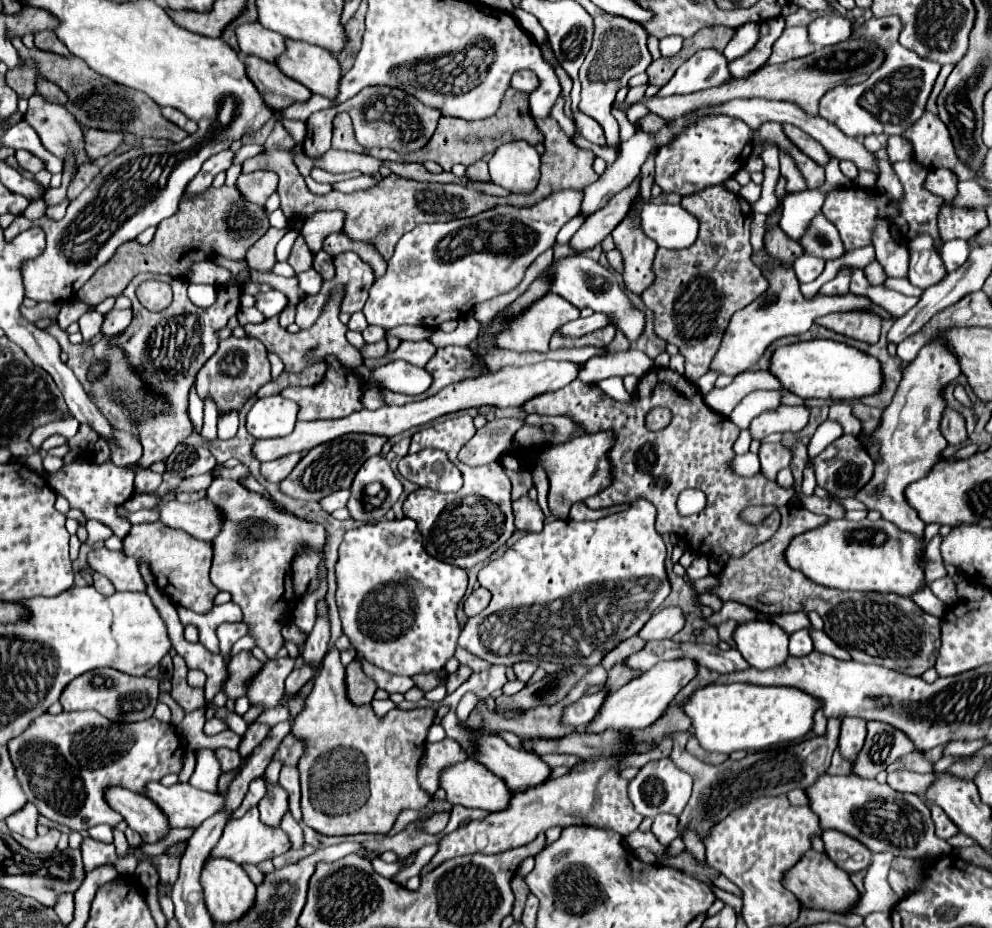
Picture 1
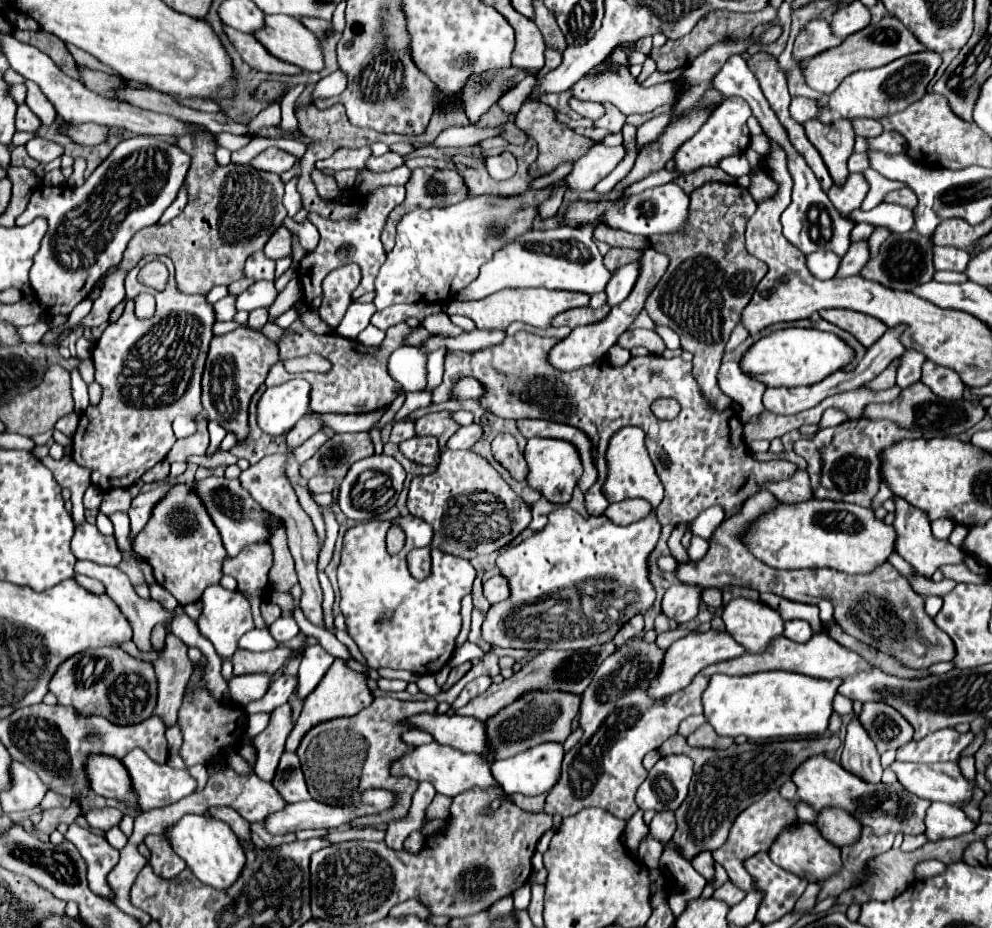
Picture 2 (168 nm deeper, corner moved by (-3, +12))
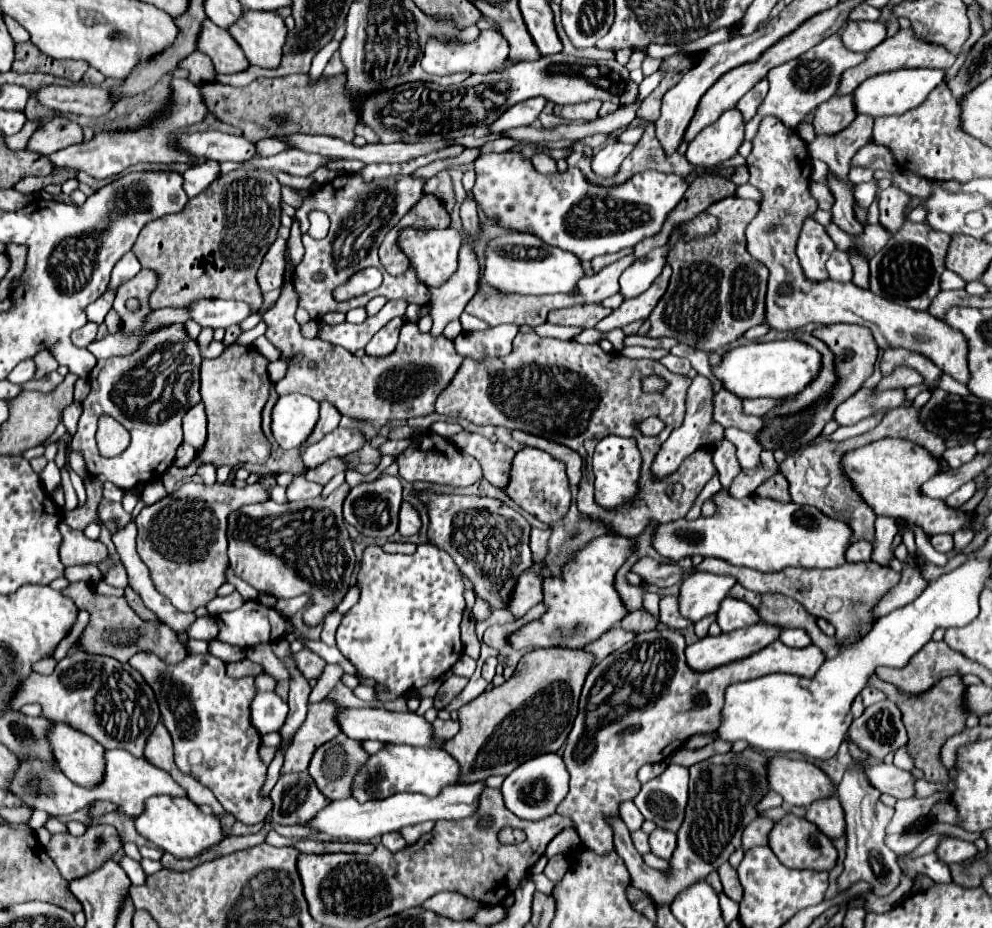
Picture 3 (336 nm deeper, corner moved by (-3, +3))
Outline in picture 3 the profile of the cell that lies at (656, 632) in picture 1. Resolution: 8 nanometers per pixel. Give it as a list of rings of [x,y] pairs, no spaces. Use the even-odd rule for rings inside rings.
[[[692,571],[680,591],[680,613],[694,623],[718,611],[720,601],[734,587],[736,579],[728,575],[712,575],[708,571]]]

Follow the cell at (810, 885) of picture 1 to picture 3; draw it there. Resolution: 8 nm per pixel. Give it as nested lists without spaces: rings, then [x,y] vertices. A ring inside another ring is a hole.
[[[786,813],[780,821],[774,823],[772,831],[768,833],[768,847],[774,851],[774,855],[780,859],[780,863],[790,869],[830,871],[838,857],[832,841],[820,829],[816,829],[816,825],[812,825],[808,819],[796,817],[794,813]]]

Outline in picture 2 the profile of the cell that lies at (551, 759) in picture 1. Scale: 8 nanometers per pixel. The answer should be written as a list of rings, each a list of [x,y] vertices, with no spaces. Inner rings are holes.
[[[556,742],[538,744],[536,748],[530,748],[528,752],[516,754],[516,756],[512,756],[508,760],[494,762],[492,764],[492,774],[500,782],[500,786],[502,786],[502,790],[506,794],[510,794],[510,792],[522,792],[526,796],[536,796],[536,794],[548,792],[556,784],[562,758],[564,758],[562,744],[556,744]]]

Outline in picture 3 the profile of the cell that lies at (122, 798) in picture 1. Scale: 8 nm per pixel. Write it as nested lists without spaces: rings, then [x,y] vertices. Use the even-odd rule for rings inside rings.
[[[52,723],[48,743],[52,745],[52,755],[66,777],[86,787],[100,783],[104,775],[104,747],[92,741],[92,737],[70,725]]]

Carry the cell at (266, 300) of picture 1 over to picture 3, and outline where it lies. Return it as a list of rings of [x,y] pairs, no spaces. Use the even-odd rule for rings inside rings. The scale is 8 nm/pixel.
[[[196,299],[188,305],[188,317],[196,321],[200,327],[230,327],[244,321],[252,315],[250,307],[242,301],[226,301],[226,299]]]

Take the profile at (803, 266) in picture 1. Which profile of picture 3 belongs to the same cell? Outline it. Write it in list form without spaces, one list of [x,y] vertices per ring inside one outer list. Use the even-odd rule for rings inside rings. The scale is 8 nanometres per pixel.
[[[840,249],[832,251],[830,259],[826,261],[826,269],[832,281],[852,281],[852,265],[848,261],[848,255]]]

